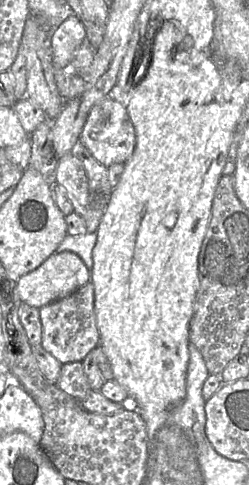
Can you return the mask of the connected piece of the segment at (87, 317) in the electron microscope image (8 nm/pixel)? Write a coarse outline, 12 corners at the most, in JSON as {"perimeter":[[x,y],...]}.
{"perimeter":[[91,281],[39,309],[41,345],[61,364],[100,344]]}

